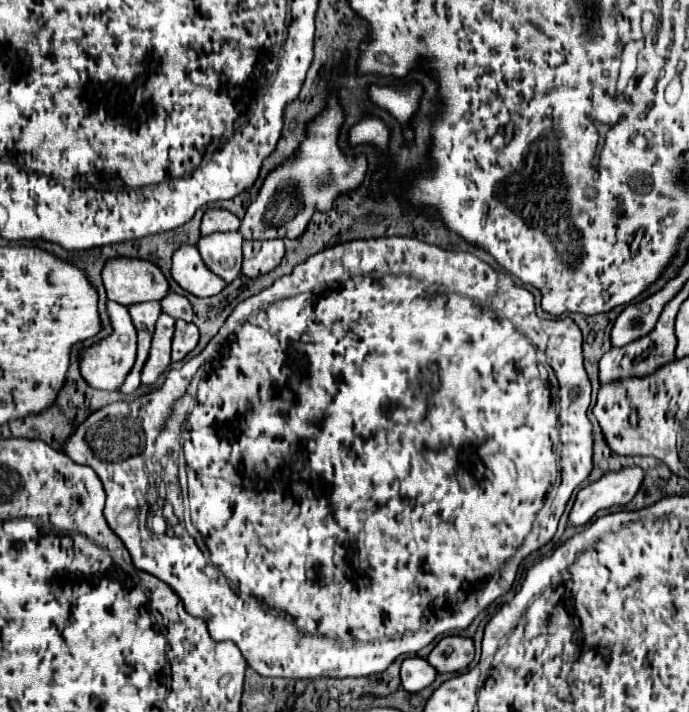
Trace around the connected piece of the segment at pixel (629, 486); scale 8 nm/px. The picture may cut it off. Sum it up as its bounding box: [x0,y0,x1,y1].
[569,467,643,525]

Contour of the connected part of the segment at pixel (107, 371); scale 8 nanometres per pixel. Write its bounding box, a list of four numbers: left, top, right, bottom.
[79,301,137,391]

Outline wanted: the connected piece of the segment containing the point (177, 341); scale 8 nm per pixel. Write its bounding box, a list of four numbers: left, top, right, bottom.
[173,319,199,361]

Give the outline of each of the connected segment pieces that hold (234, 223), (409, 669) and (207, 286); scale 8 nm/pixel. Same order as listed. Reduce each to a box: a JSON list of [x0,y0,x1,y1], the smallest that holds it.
[[201,209,239,237],[401,657,437,693],[171,245,225,297]]

